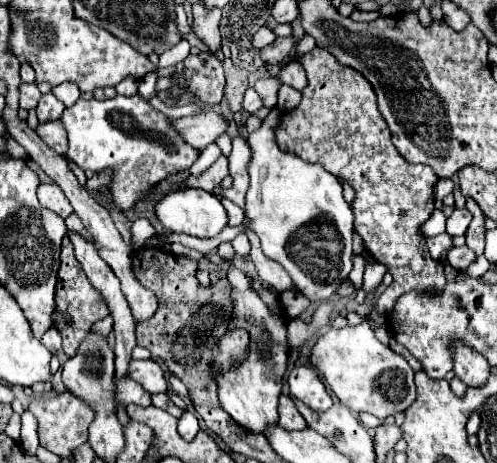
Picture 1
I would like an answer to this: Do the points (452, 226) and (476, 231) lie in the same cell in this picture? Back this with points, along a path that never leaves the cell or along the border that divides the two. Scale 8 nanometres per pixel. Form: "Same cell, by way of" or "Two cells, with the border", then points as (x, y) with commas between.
Two cells, with the border (465, 236), (465, 233), (467, 232), (467, 229), (469, 228), (469, 225), (472, 221), (472, 215), (466, 208)

